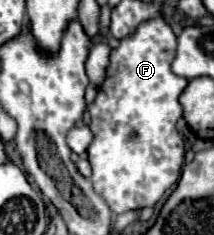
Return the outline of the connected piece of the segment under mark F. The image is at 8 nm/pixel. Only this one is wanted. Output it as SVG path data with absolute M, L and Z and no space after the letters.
M160 17L160 21L144 21L132 37L120 41L118 49L110 53L110 65L106 69L106 79L98 89L96 101L90 105L90 125L94 131L94 141L88 147L88 161L92 163L92 185L96 193L106 201L114 215L128 209L154 207L168 189L172 189L180 177L184 165L184 139L176 131L176 121L182 117L178 103L188 79L172 71L172 61L176 55L176 35L170 25Z

